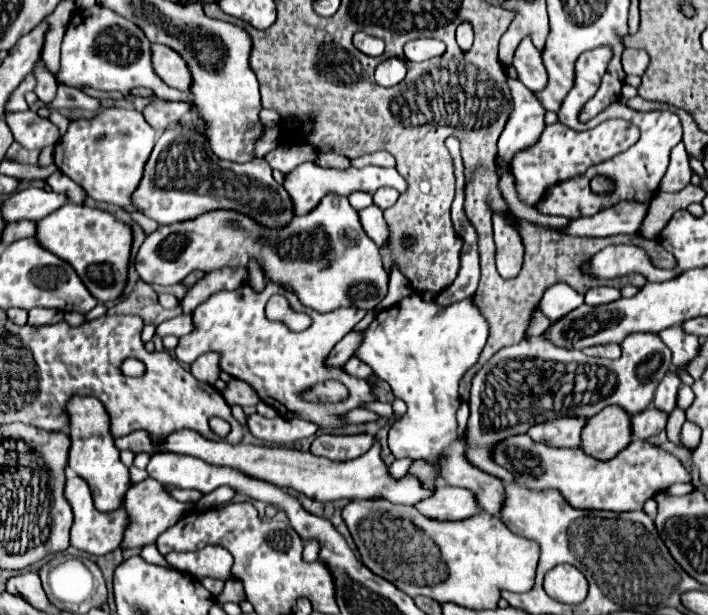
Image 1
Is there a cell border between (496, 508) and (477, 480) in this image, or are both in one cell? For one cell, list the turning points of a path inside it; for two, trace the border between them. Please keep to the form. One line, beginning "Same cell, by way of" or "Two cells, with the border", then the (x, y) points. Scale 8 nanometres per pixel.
Same cell, by way of (489, 493)

